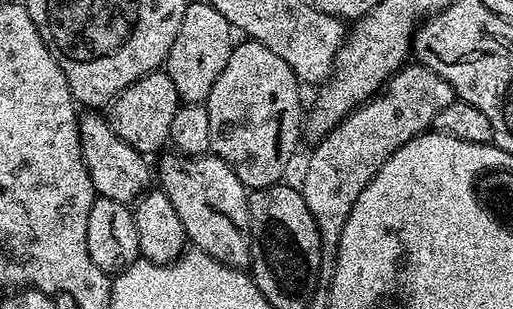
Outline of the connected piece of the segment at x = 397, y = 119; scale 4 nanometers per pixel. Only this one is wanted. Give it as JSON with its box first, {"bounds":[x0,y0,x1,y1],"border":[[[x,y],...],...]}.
{"bounds":[299,64,454,288],"border":[[[406,64],[385,83],[380,92],[362,102],[330,134],[314,145],[317,147],[305,166],[299,189],[319,232],[321,263],[317,279],[321,281],[321,286],[331,288],[339,236],[343,236],[343,224],[347,224],[347,216],[359,192],[363,192],[375,172],[379,172],[379,168],[396,150],[403,148],[403,144],[412,138],[426,133],[432,127],[435,116],[439,116],[439,112],[454,100],[451,84],[447,84],[443,76],[420,64]]]}

